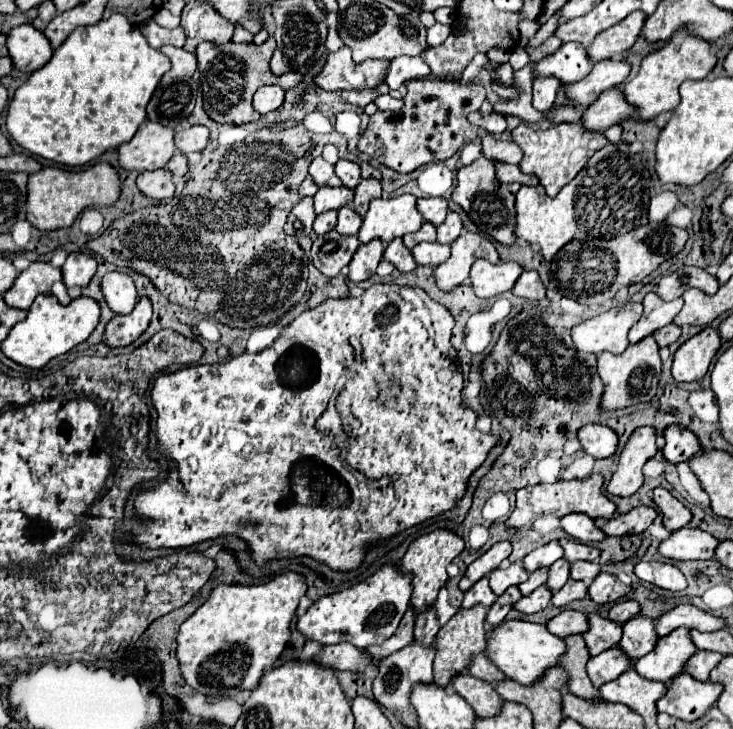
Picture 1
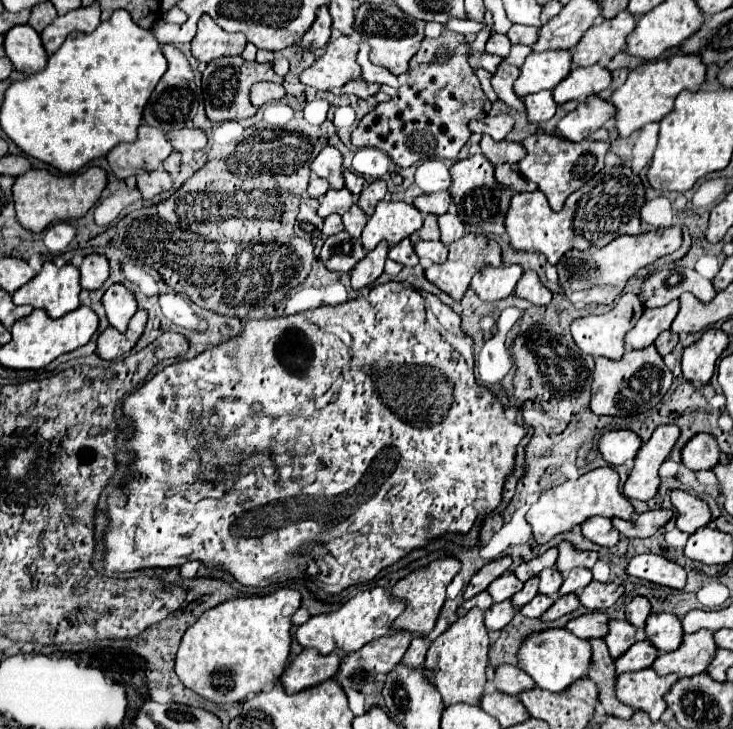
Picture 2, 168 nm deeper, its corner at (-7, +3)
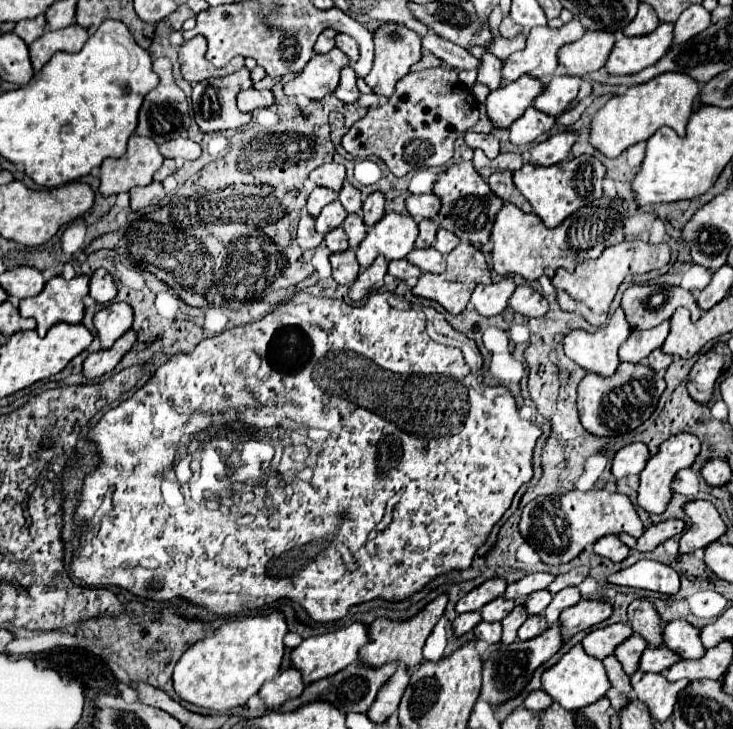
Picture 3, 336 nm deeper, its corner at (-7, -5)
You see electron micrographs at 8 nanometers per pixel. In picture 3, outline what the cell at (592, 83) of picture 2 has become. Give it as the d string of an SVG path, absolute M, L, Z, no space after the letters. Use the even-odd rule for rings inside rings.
M551 77L551 81L545 83L543 91L535 97L533 107L547 115L561 115L569 109L573 109L579 99L591 95L591 81L585 77Z

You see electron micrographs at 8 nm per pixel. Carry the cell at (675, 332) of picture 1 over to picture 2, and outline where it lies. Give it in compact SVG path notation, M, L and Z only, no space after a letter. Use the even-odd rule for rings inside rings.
M665 331L663 335L659 335L659 337L655 339L655 347L657 347L657 351L659 351L661 355L667 355L667 353L671 353L671 351L675 349L677 341L679 341L679 337L677 337L673 331Z

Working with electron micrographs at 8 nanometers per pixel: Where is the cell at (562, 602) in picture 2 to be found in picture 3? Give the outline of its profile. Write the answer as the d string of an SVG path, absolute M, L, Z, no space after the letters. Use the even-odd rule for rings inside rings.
M557 625L549 627L545 633L541 633L539 637L535 637L531 641L515 641L511 645L501 645L483 661L483 687L481 687L479 699L489 703L491 707L495 707L495 705L501 705L501 703L517 697L525 689L525 685L531 681L533 673L543 663L547 663L561 649L561 645L563 645L563 641L561 641L561 633L559 633Z

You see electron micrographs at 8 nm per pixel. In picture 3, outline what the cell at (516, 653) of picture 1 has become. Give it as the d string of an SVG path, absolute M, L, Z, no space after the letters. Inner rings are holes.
M575 645L567 655L563 655L563 659L555 667L545 671L541 677L541 683L543 683L541 689L545 693L549 693L553 697L553 701L557 701L561 707L565 707L569 711L575 711L575 709L581 709L581 707L587 707L591 703L599 701L601 697L605 697L607 689L611 687L603 663L595 661L595 657L587 655L583 645Z

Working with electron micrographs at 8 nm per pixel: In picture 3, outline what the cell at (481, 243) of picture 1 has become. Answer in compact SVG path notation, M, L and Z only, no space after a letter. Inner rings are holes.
M461 241L449 255L447 255L447 269L441 273L441 275L433 275L433 273L423 273L417 281L417 285L413 287L413 295L417 297L423 297L423 299L431 299L431 301L437 301L447 313L451 315L459 315L467 303L469 303L469 297L475 289L475 285L489 285L491 283L491 275L489 275L489 269L487 269L487 261L485 261L485 255L473 247L471 243L467 241Z

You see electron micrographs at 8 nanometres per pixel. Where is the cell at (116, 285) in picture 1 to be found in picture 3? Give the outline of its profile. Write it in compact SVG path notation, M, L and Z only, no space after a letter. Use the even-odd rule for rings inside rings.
M109 303L95 313L93 325L97 329L101 349L109 349L125 331L131 329L131 307L127 303Z

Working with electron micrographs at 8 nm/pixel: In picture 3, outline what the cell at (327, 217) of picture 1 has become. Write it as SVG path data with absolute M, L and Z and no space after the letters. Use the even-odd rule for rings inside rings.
M343 227L333 229L331 233L327 233L327 235L325 235L325 243L327 243L327 247L329 247L331 253L341 253L341 251L345 251L345 249L349 247Z

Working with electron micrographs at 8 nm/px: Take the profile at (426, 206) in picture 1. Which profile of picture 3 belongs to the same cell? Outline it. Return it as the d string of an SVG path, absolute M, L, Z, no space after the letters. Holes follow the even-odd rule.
M427 193L427 195L409 195L405 207L413 219L433 219L439 213L441 203L437 195Z

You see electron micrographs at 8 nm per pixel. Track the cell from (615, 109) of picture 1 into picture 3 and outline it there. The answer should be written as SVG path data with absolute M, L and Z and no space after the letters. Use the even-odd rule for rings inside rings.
M563 131L563 133L555 133L549 139L545 139L543 143L537 143L529 149L529 163L531 165L539 165L539 167L549 167L555 165L563 159L569 159L571 155L571 147L575 143L577 135Z

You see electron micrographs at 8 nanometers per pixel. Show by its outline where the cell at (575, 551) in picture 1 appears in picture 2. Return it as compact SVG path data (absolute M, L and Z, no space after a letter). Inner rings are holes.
M561 541L559 545L559 559L557 559L557 569L563 573L569 573L575 567L587 567L591 569L597 561L597 551L581 551L569 541Z

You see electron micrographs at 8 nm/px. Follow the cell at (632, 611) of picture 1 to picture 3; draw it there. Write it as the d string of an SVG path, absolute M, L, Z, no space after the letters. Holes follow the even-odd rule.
M635 599L629 605L629 623L637 635L641 635L649 645L663 645L663 625L661 617L657 615L653 603L647 599ZM659 623L659 633L657 633Z

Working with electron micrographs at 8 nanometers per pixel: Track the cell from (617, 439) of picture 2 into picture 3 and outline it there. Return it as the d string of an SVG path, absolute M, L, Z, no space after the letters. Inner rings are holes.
M631 443L631 445L623 447L621 451L617 451L611 471L617 479L633 475L633 473L641 473L643 467L647 465L649 457L651 457L651 453L645 443Z

